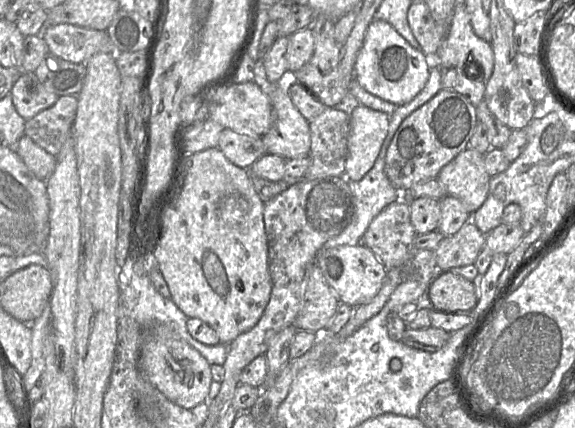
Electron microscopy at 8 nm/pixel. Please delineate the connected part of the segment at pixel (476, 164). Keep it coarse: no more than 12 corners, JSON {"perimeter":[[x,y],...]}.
{"perimeter":[[466,149],[437,180],[470,213],[489,195],[484,154]]}

